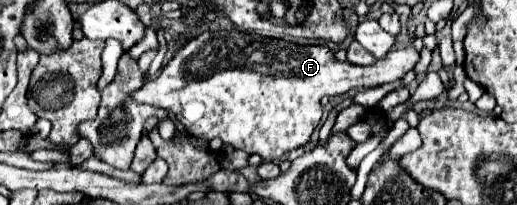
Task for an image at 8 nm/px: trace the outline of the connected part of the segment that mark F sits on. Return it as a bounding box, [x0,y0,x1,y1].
[132,30,420,160]

